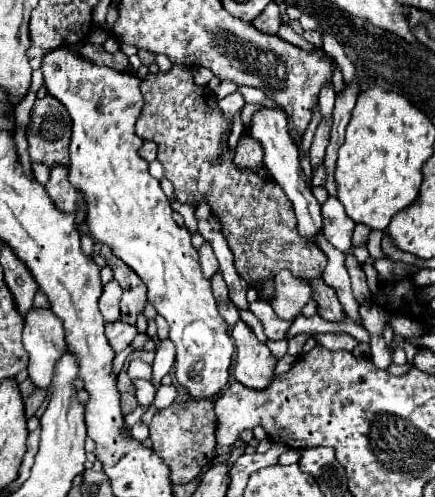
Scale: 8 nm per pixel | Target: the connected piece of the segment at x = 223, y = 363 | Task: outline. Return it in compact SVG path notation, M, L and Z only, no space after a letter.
M69 48L49 50L41 60L41 72L45 88L53 98L57 98L69 112L73 120L71 136L71 162L69 162L69 182L75 190L85 196L87 202L87 228L91 236L107 244L117 258L137 272L137 276L147 284L147 298L155 310L167 320L171 328L171 342L177 348L175 376L181 386L189 390L195 398L211 398L219 394L229 378L229 366L233 358L233 342L227 332L227 324L217 310L217 302L211 294L211 284L203 276L199 266L199 254L191 244L191 232L185 226L177 226L173 220L173 208L161 190L159 180L149 174L149 162L141 158L139 150L143 138L135 134L135 122L143 110L143 94L139 90L139 78L129 72L119 72L107 66L93 64Z

